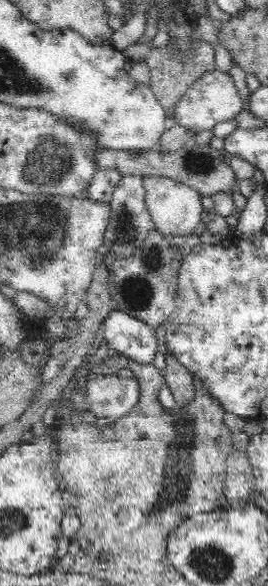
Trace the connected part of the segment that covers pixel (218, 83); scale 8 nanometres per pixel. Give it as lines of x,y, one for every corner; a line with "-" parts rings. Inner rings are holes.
208,70
193,86
189,87
172,114
172,121
182,125
193,133
211,130
221,121
233,120
243,110
243,99
237,92
233,78
229,73

